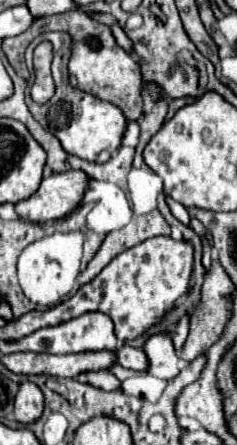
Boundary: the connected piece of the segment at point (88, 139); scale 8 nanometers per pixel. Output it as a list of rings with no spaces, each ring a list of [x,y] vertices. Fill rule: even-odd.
[[[43,33],[43,35],[39,35],[37,39],[33,39],[29,43],[29,47],[25,51],[25,61],[27,61],[27,67],[31,69],[31,77],[27,81],[27,85],[29,85],[27,91],[31,89],[33,79],[35,79],[33,77],[33,49],[39,43],[43,43],[43,41],[47,41],[47,43],[53,45],[51,73],[53,73],[53,79],[55,79],[55,95],[45,105],[37,105],[27,95],[25,99],[27,99],[29,111],[41,123],[43,129],[47,129],[49,133],[53,133],[59,139],[61,147],[69,155],[75,155],[75,157],[85,159],[85,161],[93,161],[93,163],[105,163],[105,161],[109,161],[109,157],[121,145],[121,139],[123,139],[123,133],[125,133],[125,127],[127,127],[127,119],[125,119],[125,115],[113,103],[95,99],[93,95],[83,95],[81,91],[75,91],[75,89],[71,89],[67,85],[67,73],[63,71],[63,65],[69,59],[69,51],[71,51],[71,37],[69,35],[65,35],[65,33]]]

